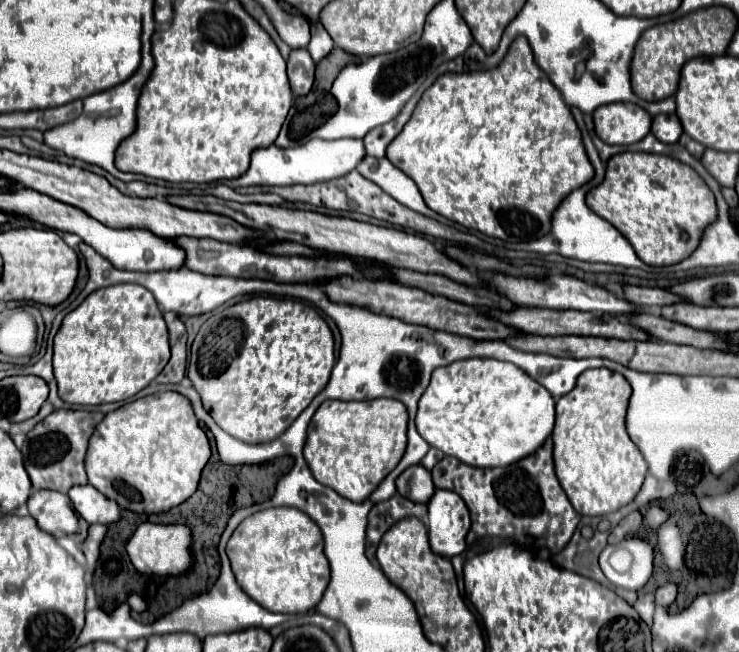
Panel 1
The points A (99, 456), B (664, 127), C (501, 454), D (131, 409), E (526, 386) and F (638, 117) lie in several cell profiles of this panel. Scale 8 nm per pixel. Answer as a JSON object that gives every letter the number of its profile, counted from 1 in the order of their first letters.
{"A":1,"B":2,"C":3,"D":1,"E":3,"F":4}

